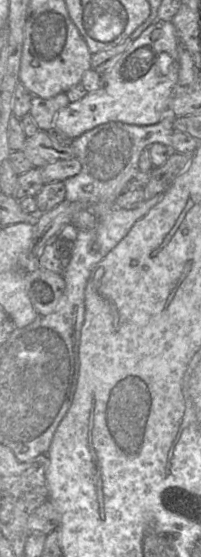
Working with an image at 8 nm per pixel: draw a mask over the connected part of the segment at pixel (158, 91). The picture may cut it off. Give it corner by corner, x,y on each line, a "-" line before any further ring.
156,21
132,42
111,68
101,74
97,90
87,93
82,99
58,112
54,128
76,139
108,122
137,126
156,124
166,115
178,73
178,37
175,28
171,22

